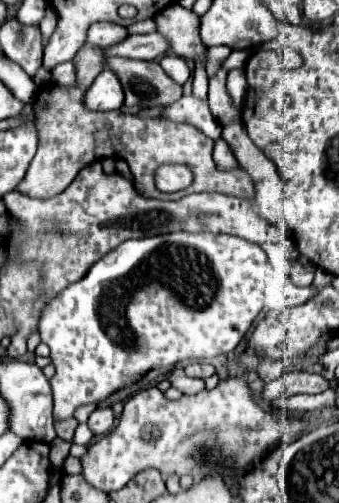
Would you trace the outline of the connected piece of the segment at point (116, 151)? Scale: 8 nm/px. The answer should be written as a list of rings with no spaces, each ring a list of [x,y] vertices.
[[[82,46],[76,56],[74,56],[74,68],[76,68],[76,84],[74,86],[58,86],[58,84],[44,84],[38,94],[36,94],[36,114],[38,114],[38,124],[36,124],[36,134],[38,134],[38,150],[34,160],[30,162],[30,168],[22,182],[16,186],[18,192],[30,196],[30,198],[52,198],[60,192],[66,190],[66,186],[76,178],[76,174],[90,162],[106,158],[124,158],[136,178],[138,192],[142,192],[146,198],[162,198],[162,200],[180,200],[186,194],[194,194],[194,188],[186,188],[174,194],[164,194],[156,188],[154,184],[154,172],[162,164],[182,164],[182,152],[186,152],[186,164],[190,164],[190,156],[206,156],[206,160],[212,160],[212,146],[214,140],[210,140],[198,128],[180,122],[172,122],[166,118],[140,118],[134,114],[122,114],[120,110],[110,110],[110,112],[88,112],[84,108],[82,96],[90,87],[95,77],[102,72],[102,48],[96,46]]]

